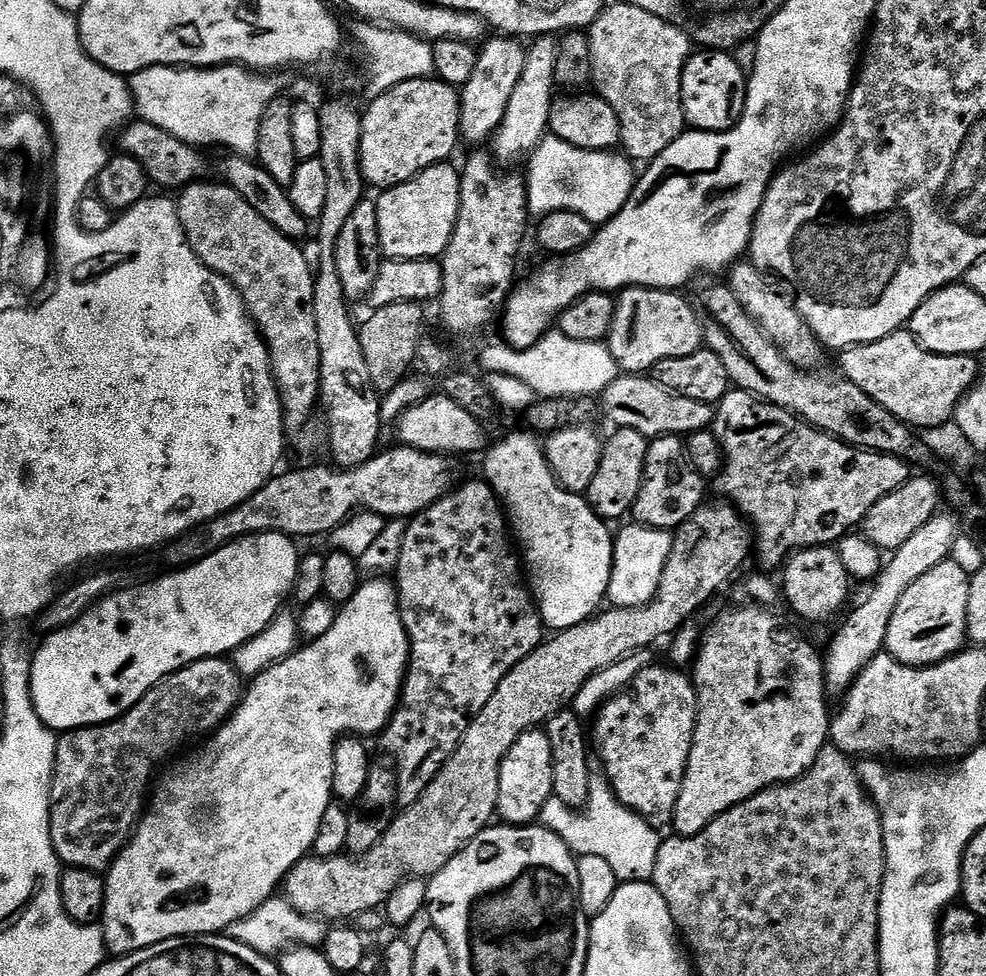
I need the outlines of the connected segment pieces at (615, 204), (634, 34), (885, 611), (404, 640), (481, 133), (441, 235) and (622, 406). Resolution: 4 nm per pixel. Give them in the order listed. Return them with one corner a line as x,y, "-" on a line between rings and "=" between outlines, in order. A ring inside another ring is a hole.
549,135
541,140
536,151
531,153
527,161
526,183
528,186
528,210
533,217
543,218
551,212
573,212
589,224
599,226
613,220
626,206
634,187
633,165
623,155
615,156
615,151
591,152
578,146
570,146
570,142
559,140
557,136
=
620,2
613,8
612,5
605,7
586,32
592,55
591,83
594,88
596,84
595,91
599,96
610,106
614,106
614,114
618,114
620,123
620,144
633,161
655,160
662,154
662,150
666,150
666,146
670,146
686,131
682,106
682,74
689,56
693,55
694,44
689,33
687,36
682,29
675,28
674,25
675,23
650,14
646,10
638,10
638,6
=
947,515
933,516
930,522
926,522
926,526
922,526
922,530
917,530
909,541
893,552
876,579
871,581
871,589
863,602
849,614
833,636
827,654
824,654
825,683
829,689
834,688
842,692
851,687
861,669
883,651
886,630
902,594
918,578
951,557
958,537
958,521
955,515
=
365,579
360,588
353,594
351,600
339,609
334,626
326,635
311,641
308,648
299,650
267,668
261,676
255,677
247,685
244,699
240,701
236,711
211,733
208,745
201,752
193,754
189,760
181,764
173,763
164,777
161,775
160,789
151,793
146,807
124,849
112,861
111,868
106,873
104,881
104,914
102,927
104,929
104,947
113,957
128,956
143,948
154,946
158,942
173,940
179,936
211,936
223,933
234,922
246,918
256,908
261,908
267,900
273,899
280,879
303,858
307,852
313,851
316,835
320,829
322,818
334,800
334,749
338,737
345,733
344,724
360,724
360,728
375,728
378,732
388,724
384,712
380,716
360,716
360,708
352,708
352,700
392,700
392,692
401,695
402,688
396,684
396,668
400,664
409,667
410,636
405,633
400,636
400,629
405,627
401,609
398,607
398,594
384,580
-
352,660
364,660
364,688
360,688
360,676
356,676
356,664
=
503,34
489,39
479,49
474,74
459,89
460,94
460,135
465,141
480,146
483,140
491,141
496,129
504,121
506,110
510,106
510,94
514,94
514,86
518,86
518,78
524,69
526,48
519,39
509,38
=
445,162
435,164
426,170
422,170
412,180
402,182
393,188
383,189
376,200
376,209
378,210
378,238
380,239
380,251
389,260
434,260
443,257
446,246
454,234
454,226
458,222
458,210
460,209
460,172
452,169
451,163
=
620,374
602,393
604,416
613,429
629,428
649,438
679,436
688,438
691,432
700,432
713,423
713,405
694,402
694,398
682,398
662,386
658,386
644,374

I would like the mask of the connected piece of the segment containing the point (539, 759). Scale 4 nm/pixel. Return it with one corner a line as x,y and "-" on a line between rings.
528,730
521,733
511,748
505,753
497,769
497,813
506,822
532,822
544,799
551,795
553,783
554,757
552,744
547,733
540,730

